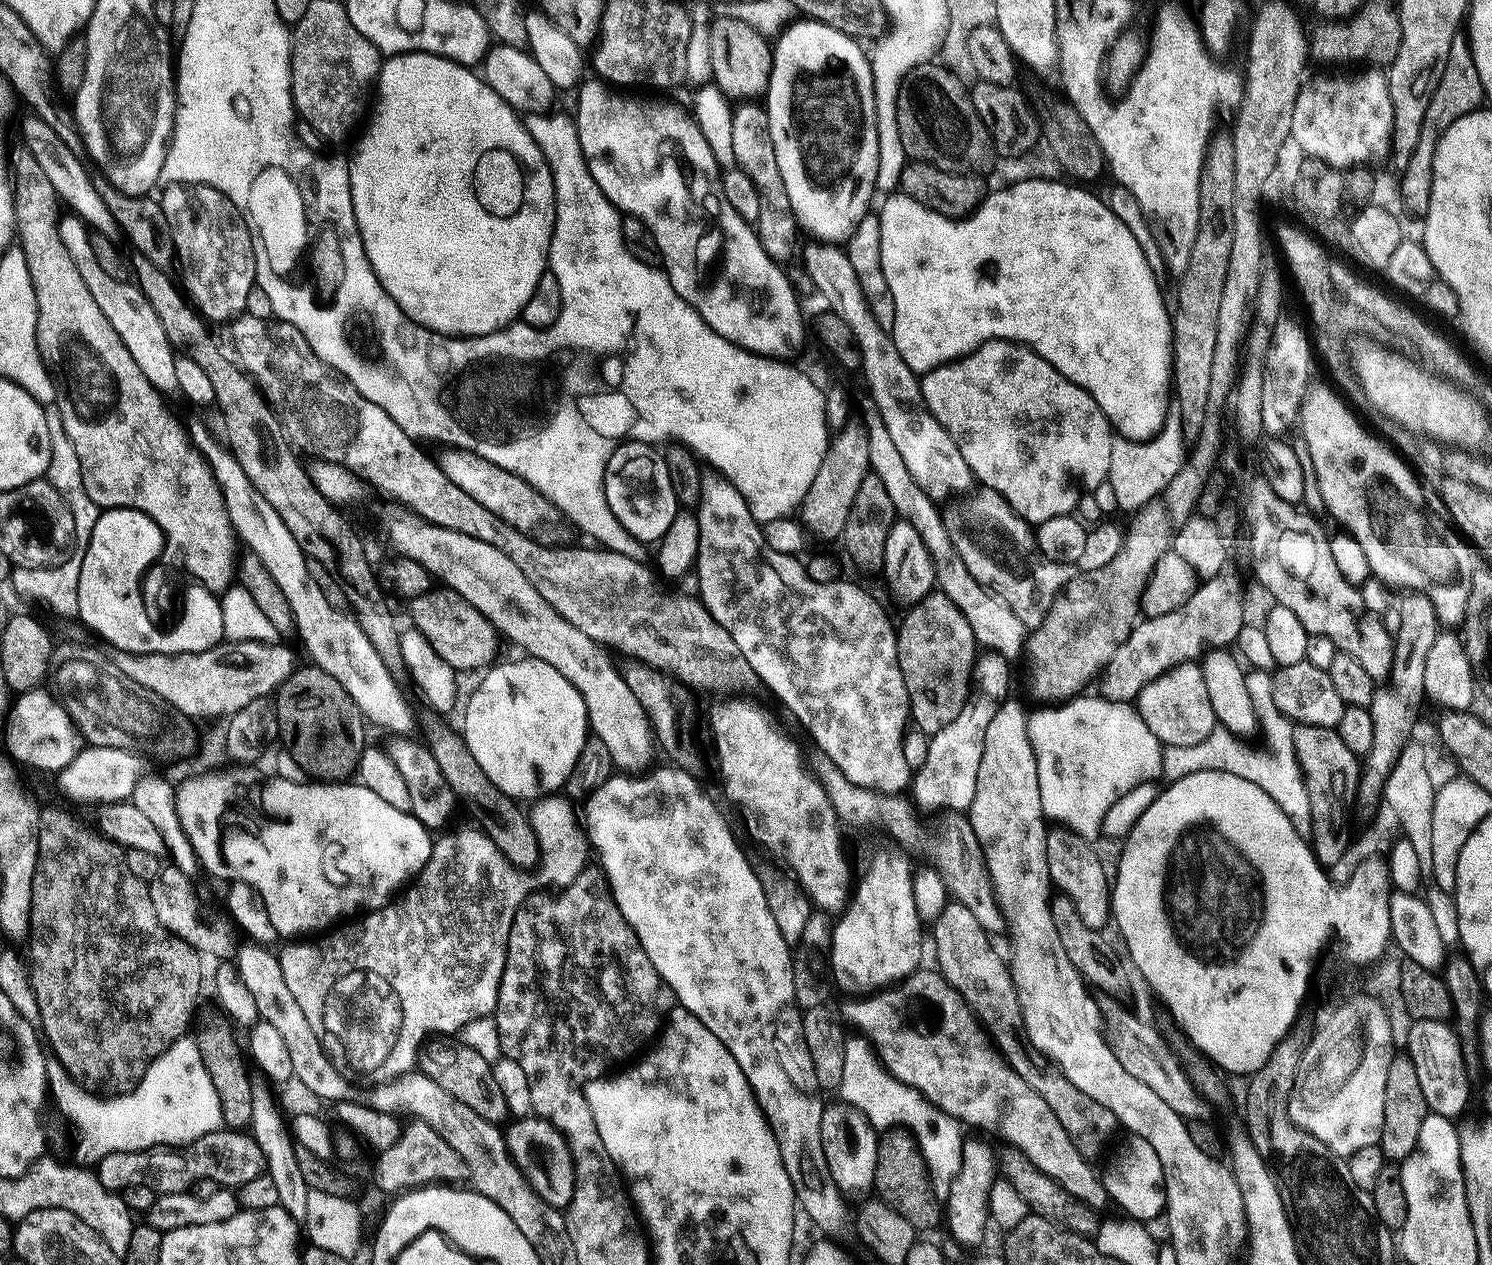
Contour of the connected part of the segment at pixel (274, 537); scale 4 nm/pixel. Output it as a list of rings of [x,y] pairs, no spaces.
[[[196,424],[193,426],[192,432],[190,431],[190,440],[196,451],[204,458],[208,467],[212,469],[212,477],[216,479],[216,483],[220,486],[220,492],[224,496],[224,505],[228,507],[228,517],[237,537],[242,539],[243,545],[245,542],[249,553],[257,555],[261,559],[263,566],[269,571],[271,578],[274,578],[278,588],[282,590],[283,597],[290,604],[290,610],[293,611],[295,635],[300,636],[305,650],[312,655],[311,663],[317,668],[326,670],[326,674],[333,676],[344,687],[346,694],[350,694],[350,698],[354,701],[356,707],[371,723],[373,720],[374,723],[385,728],[388,734],[408,736],[415,733],[416,720],[412,717],[412,710],[404,701],[403,694],[396,686],[396,678],[393,673],[384,665],[383,658],[374,650],[372,643],[366,638],[364,631],[360,629],[359,622],[347,611],[345,611],[346,613],[340,612],[344,610],[329,602],[326,594],[322,594],[318,582],[314,582],[312,577],[313,569],[310,567],[308,557],[300,549],[298,542],[294,542],[294,534],[290,534],[290,530],[286,530],[286,522],[282,522],[282,518],[278,518],[274,506],[270,506],[270,502],[266,502],[266,498],[257,494],[250,478],[246,478],[246,470],[242,470],[242,466],[238,466],[238,462],[227,447],[219,439],[216,441],[202,425]]]

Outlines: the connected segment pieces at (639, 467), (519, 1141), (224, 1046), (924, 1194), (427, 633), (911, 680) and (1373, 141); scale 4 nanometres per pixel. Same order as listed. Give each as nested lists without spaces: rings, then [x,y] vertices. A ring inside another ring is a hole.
[[[652,456],[618,460],[609,460],[608,469],[604,472],[604,493],[610,510],[614,510],[614,518],[618,518],[620,525],[638,541],[663,540],[678,511],[676,491],[672,489],[667,463],[663,459],[655,460]]]
[[[535,1114],[513,1119],[507,1128],[508,1152],[512,1155],[512,1160],[518,1166],[520,1173],[528,1179],[528,1185],[552,1208],[557,1210],[567,1208],[573,1194],[576,1175],[564,1135],[549,1120],[541,1120]]]
[[[201,1007],[194,1016],[194,1039],[202,1054],[202,1062],[206,1066],[206,1074],[210,1074],[210,1082],[214,1082],[214,1090],[218,1090],[220,1105],[224,1111],[223,1123],[232,1130],[244,1130],[252,1119],[252,1085],[244,1073],[244,1062],[240,1058],[240,1050],[232,1038],[231,1025],[219,1007]]]
[[[891,1127],[879,1137],[876,1146],[876,1179],[875,1183],[885,1197],[903,1214],[917,1229],[932,1228],[942,1220],[942,1204],[934,1191],[932,1177],[928,1174],[928,1166],[924,1163],[923,1154],[917,1148],[911,1131],[903,1127]]]
[[[436,590],[427,596],[411,597],[410,604],[412,604],[411,623],[452,668],[484,670],[497,659],[496,651],[499,650],[500,644],[502,645],[500,633],[478,609],[467,604],[462,597],[448,590]]]
[[[925,592],[913,604],[896,628],[898,662],[908,691],[911,723],[925,734],[935,734],[958,718],[968,700],[978,641],[962,610],[944,592]]]
[[[1383,71],[1354,72],[1350,76],[1316,76],[1303,85],[1296,104],[1290,111],[1292,136],[1310,157],[1323,160],[1339,170],[1368,166],[1371,160],[1389,159],[1392,151],[1392,134],[1395,130],[1394,102],[1390,98],[1390,86]]]

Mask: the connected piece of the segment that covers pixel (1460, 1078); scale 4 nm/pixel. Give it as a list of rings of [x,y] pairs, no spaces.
[[[1416,1020],[1408,1032],[1406,1052],[1413,1064],[1418,1068],[1418,1080],[1429,1109],[1437,1116],[1457,1118],[1468,1108],[1468,1099],[1472,1096],[1472,1076],[1468,1073],[1468,1056],[1464,1053],[1464,1044],[1460,1036],[1451,1028],[1451,1023],[1442,1020]]]

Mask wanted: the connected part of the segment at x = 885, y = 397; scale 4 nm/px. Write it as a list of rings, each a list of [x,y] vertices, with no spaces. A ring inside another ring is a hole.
[[[873,334],[866,340],[868,349],[865,347],[862,352],[862,373],[868,383],[868,392],[876,403],[873,404],[874,411],[880,415],[882,422],[886,422],[886,431],[890,433],[898,454],[902,454],[906,461],[914,482],[918,482],[926,495],[937,502],[963,497],[967,493],[964,491],[974,484],[974,477],[966,458],[962,458],[956,437],[950,435],[924,405],[920,380],[912,378],[914,380],[908,384],[908,376],[913,375],[913,370],[906,366],[902,354],[891,339]],[[907,388],[909,392],[904,392]]]

